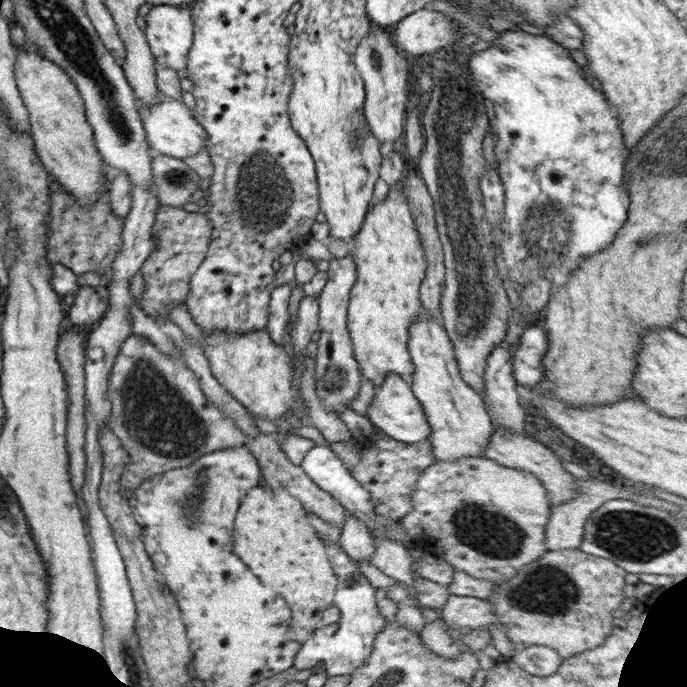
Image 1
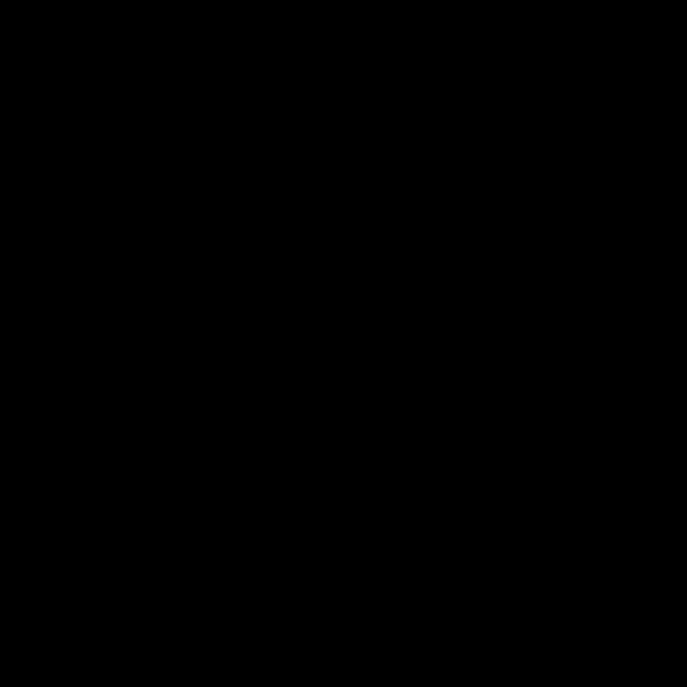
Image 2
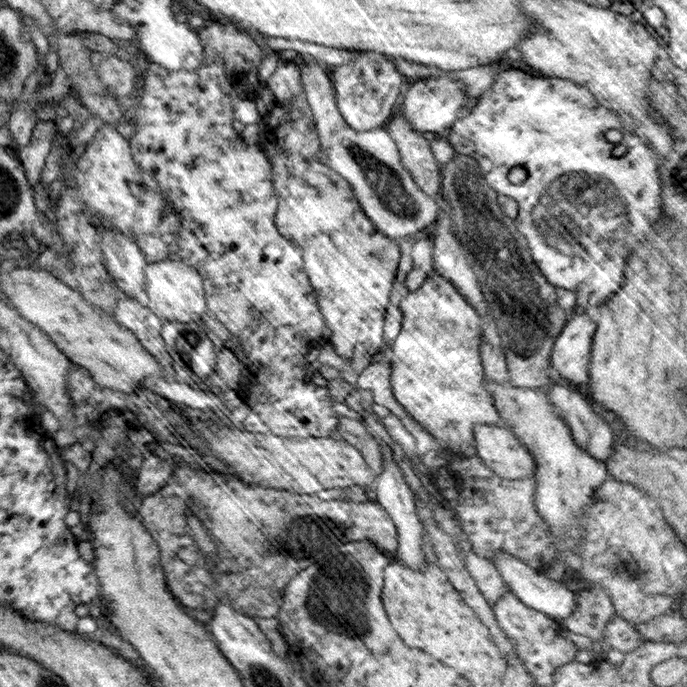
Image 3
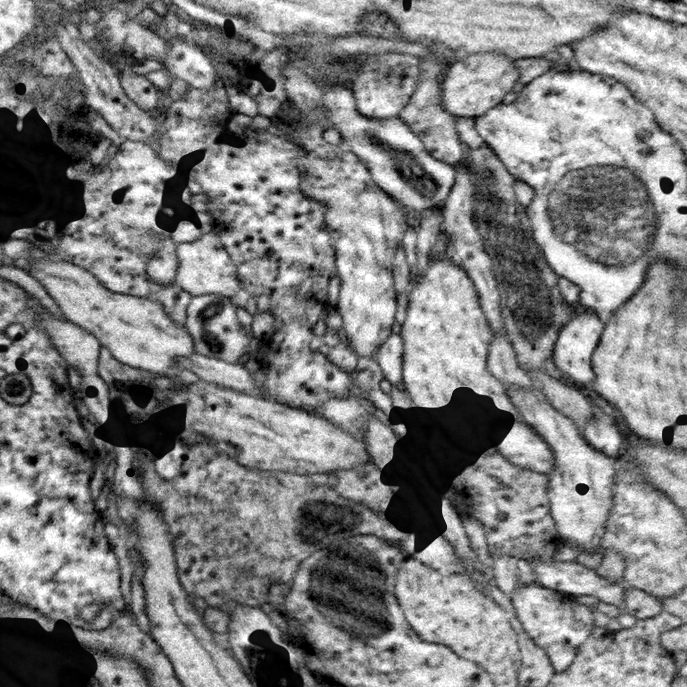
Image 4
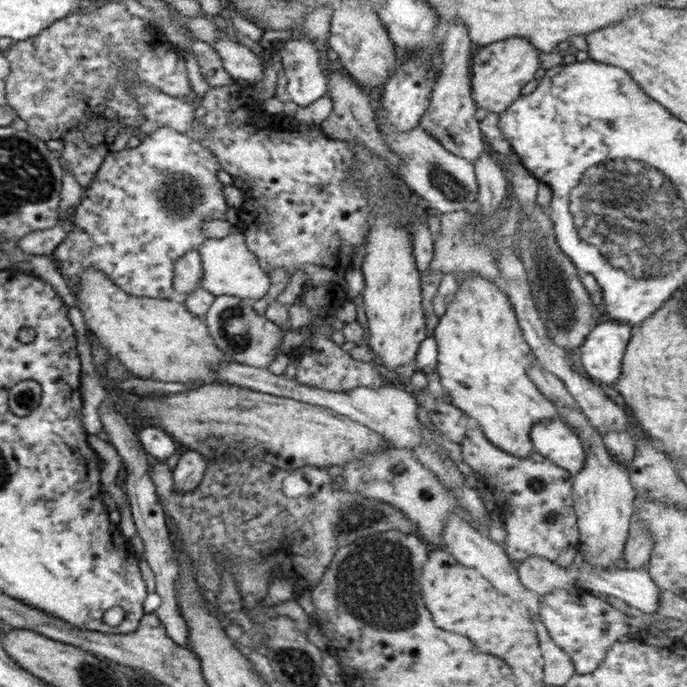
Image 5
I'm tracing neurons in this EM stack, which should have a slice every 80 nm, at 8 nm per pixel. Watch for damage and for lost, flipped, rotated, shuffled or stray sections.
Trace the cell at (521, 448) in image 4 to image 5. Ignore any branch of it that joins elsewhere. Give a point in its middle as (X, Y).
(553, 439)

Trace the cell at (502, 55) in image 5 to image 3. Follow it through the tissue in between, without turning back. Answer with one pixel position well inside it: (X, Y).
(431, 105)

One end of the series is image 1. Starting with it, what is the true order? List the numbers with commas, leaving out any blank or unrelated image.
1, 3, 4, 5

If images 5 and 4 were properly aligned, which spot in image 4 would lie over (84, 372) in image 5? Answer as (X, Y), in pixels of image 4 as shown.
(75, 364)

